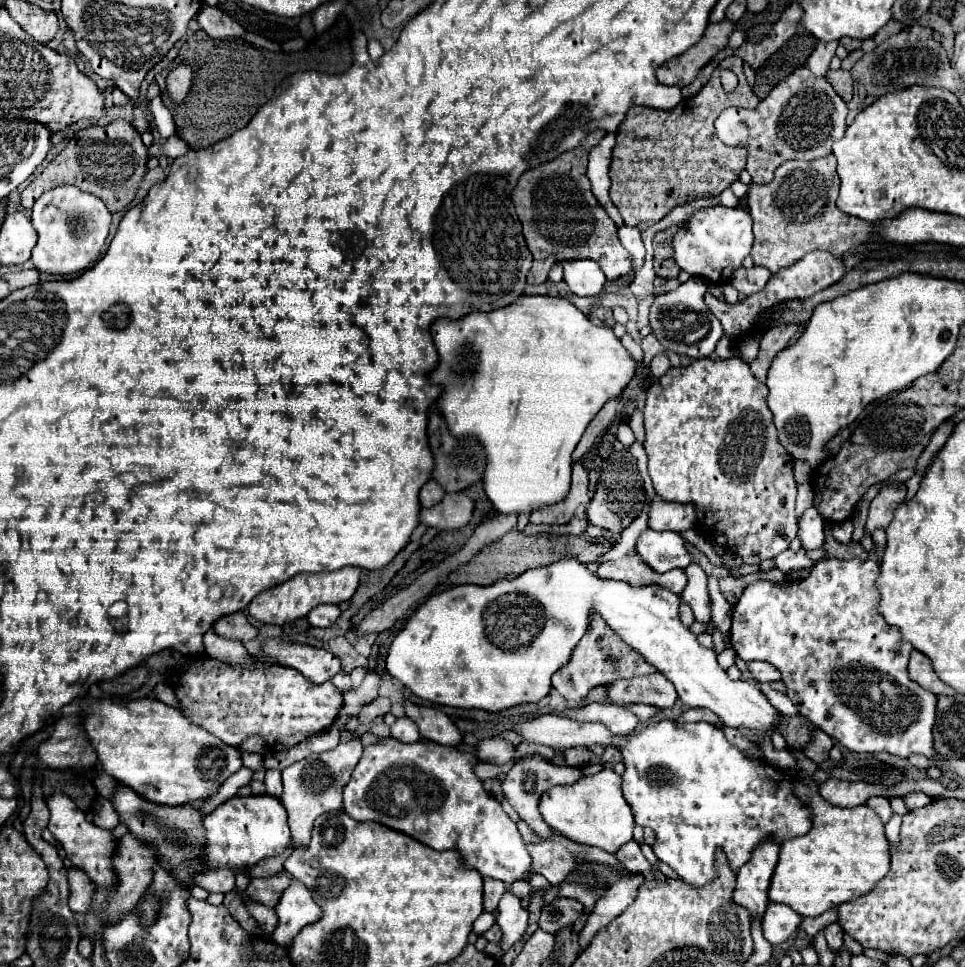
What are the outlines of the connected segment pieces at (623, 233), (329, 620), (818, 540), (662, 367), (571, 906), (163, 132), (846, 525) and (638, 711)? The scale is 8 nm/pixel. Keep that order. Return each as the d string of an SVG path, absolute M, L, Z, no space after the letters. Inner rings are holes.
M621 226L619 228L619 240L621 244L631 252L633 256L633 272L641 270L643 260L645 260L645 246L641 242L639 230L637 228L629 228L629 226Z
M319 604L307 614L307 622L317 628L327 628L339 618L341 610L335 604Z
M809 508L803 512L801 520L799 520L799 532L797 532L797 538L801 540L803 548L805 550L811 550L811 548L821 548L823 546L823 540L825 540L825 534L823 534L823 518L817 514L815 508Z
M657 354L657 356L651 360L649 370L651 370L651 374L653 374L655 378L663 376L663 374L669 370L669 358L667 358L665 354Z
M557 898L553 904L543 906L539 928L547 932L557 932L559 928L573 924L583 914L583 904L573 898Z
M161 95L155 97L149 104L149 112L153 116L153 126L157 130L157 134L165 140L165 138L171 138L175 134L175 122L173 122L173 116L171 112L163 106L163 100Z
M849 520L843 522L843 524L831 524L831 526L827 526L827 528L829 528L831 536L833 536L837 542L841 542L841 544L849 544L849 542L851 542L853 524L851 524Z
M629 704L629 706L625 706L629 712L633 712L637 718L639 718L639 722L647 722L649 718L653 718L655 714L659 714L659 712L663 712L661 708L655 708L655 706L649 706L649 704Z

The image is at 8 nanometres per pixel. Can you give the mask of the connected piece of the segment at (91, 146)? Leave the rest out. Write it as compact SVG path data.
M123 118L113 120L105 126L89 126L79 130L65 148L55 156L55 160L21 192L21 206L25 210L33 208L33 202L47 190L57 186L77 186L83 192L89 192L97 198L101 198L109 212L115 214L123 208L127 208L147 172L145 164L149 158L149 148L143 144L139 132L135 132L135 126Z

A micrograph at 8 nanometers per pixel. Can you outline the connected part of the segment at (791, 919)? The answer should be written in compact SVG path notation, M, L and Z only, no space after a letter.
M769 904L763 914L763 936L769 944L777 946L787 942L801 922L801 916L783 904Z

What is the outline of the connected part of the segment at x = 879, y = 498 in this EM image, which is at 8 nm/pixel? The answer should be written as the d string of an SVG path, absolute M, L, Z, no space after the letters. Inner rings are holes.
M895 486L883 488L869 506L869 518L865 524L865 532L871 536L877 528L887 528L889 522L893 520L893 510L903 500L905 500L905 486L903 488L895 488Z

